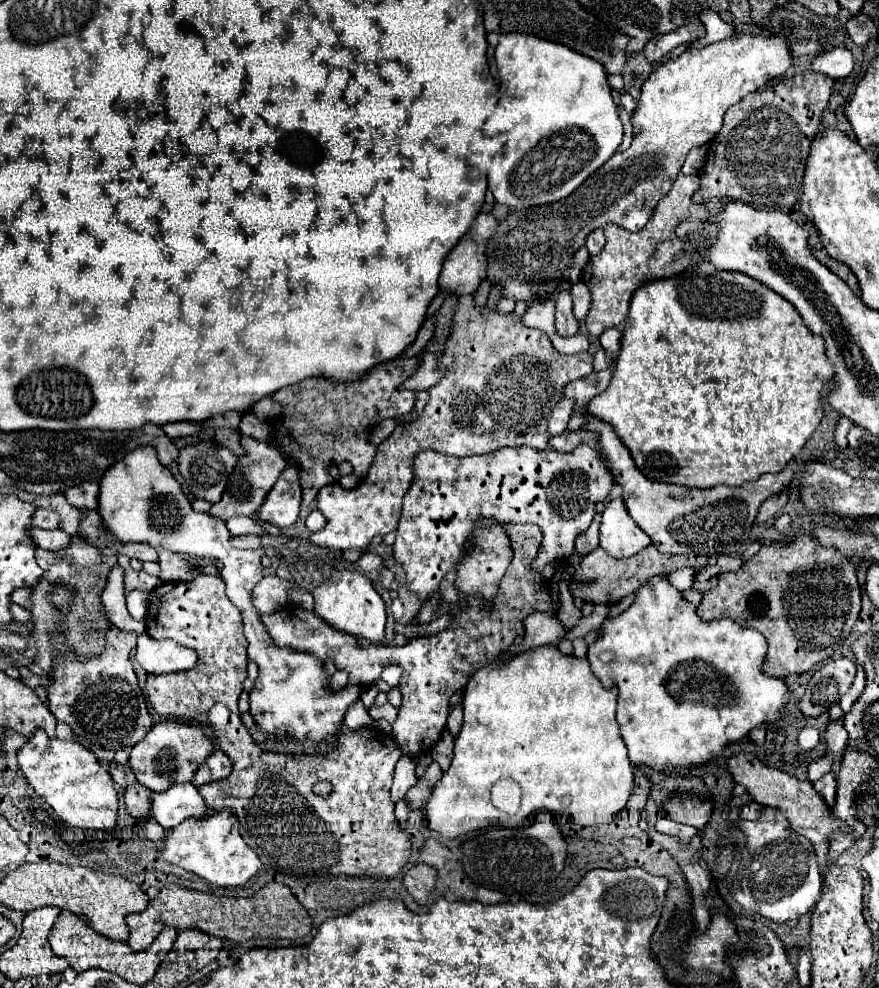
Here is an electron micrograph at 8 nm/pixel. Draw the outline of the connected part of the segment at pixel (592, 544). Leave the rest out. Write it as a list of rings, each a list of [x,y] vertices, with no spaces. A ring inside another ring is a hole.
[[[599,516],[593,520],[593,524],[589,526],[587,532],[583,532],[577,540],[575,540],[575,552],[579,554],[589,554],[599,546]]]

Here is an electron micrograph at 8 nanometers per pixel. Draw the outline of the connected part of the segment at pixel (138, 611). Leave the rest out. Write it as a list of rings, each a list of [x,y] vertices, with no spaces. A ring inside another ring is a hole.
[[[131,590],[127,594],[127,610],[135,620],[145,620],[147,608],[149,608],[149,592]]]

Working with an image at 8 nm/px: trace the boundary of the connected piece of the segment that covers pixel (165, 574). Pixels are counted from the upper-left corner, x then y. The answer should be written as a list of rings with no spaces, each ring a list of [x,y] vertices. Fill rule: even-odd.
[[[157,550],[157,552],[159,552],[159,566],[161,566],[159,578],[163,582],[187,582],[193,580],[193,576],[197,578],[199,566],[195,564],[195,560],[183,554],[173,554],[171,550]]]

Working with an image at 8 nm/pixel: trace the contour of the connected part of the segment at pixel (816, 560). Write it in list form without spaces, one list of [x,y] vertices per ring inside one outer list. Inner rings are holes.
[[[797,530],[795,538],[785,544],[761,544],[761,550],[737,572],[727,572],[719,576],[717,586],[703,592],[703,600],[699,604],[699,616],[705,620],[729,616],[741,626],[749,626],[759,630],[769,644],[765,672],[771,676],[787,678],[791,674],[809,672],[813,666],[833,658],[833,654],[843,646],[849,636],[853,624],[859,618],[861,610],[861,588],[855,574],[857,566],[853,558],[843,556],[835,548],[827,548],[813,540],[803,530]]]

